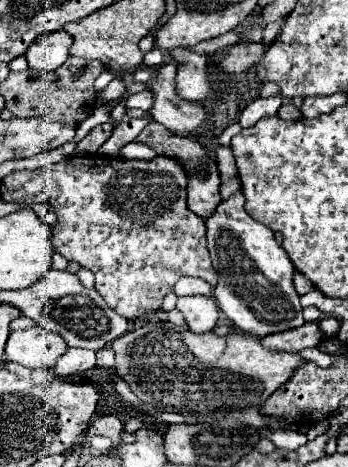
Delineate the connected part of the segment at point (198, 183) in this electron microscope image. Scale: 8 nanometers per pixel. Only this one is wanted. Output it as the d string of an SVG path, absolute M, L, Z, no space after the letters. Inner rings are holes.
M156 122L150 124L142 134L138 134L136 142L148 144L150 148L156 150L158 156L172 158L172 160L176 160L184 168L184 172L188 176L188 188L186 188L186 192L188 192L188 208L192 212L196 212L202 218L208 218L216 210L216 206L220 204L220 176L218 176L216 162L208 156L206 148L200 142L196 142L194 138L172 134L166 128L158 126Z

